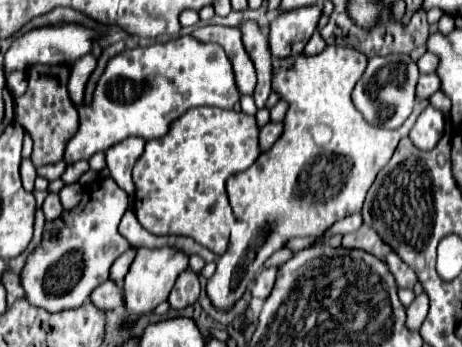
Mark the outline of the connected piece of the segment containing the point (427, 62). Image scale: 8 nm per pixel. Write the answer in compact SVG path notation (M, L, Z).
M426 52L426 54L418 60L418 70L420 70L420 74L432 74L432 72L436 70L436 66L438 66L438 58L436 58L434 54L430 54L430 52Z

